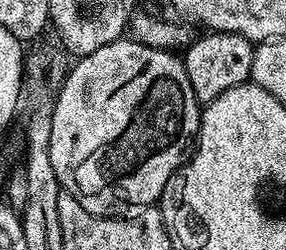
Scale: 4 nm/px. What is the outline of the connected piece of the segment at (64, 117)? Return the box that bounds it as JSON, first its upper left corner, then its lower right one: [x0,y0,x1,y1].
[49,37,201,215]

